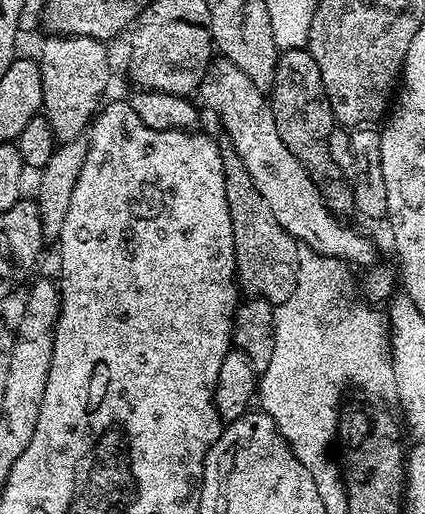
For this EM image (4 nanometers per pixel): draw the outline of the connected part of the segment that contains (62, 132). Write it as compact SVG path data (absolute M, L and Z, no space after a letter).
M53 35L43 40L38 62L42 73L42 114L50 121L60 143L72 142L81 138L89 130L90 124L105 98L104 90L108 87L108 51L99 39L88 35Z

